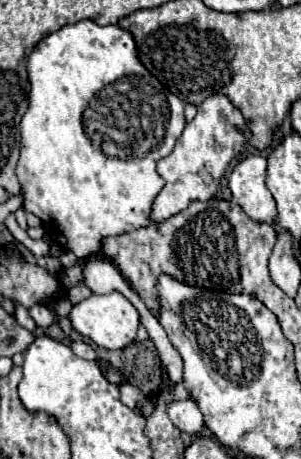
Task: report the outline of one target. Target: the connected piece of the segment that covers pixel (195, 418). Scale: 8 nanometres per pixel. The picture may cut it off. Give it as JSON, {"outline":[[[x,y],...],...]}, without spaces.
{"outline":[[[185,399],[185,401],[175,401],[167,407],[169,419],[173,421],[173,425],[189,435],[199,435],[203,431],[203,415],[197,407],[197,403],[193,399]]]}

